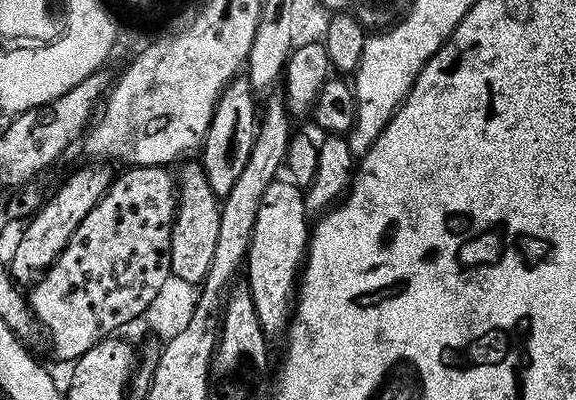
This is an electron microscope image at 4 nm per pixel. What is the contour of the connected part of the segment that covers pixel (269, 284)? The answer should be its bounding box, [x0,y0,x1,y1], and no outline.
[245,180,309,335]

